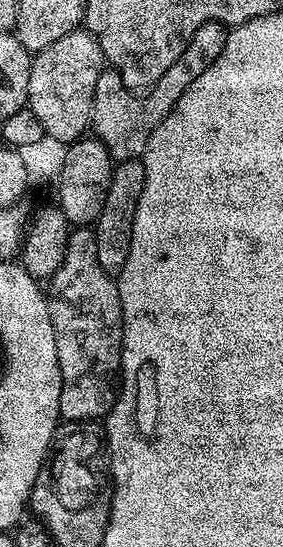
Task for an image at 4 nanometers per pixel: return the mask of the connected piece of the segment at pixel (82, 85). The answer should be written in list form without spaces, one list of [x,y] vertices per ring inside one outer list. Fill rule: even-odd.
[[[80,28],[61,36],[49,48],[38,51],[31,59],[27,106],[41,120],[48,139],[70,144],[86,135],[91,124],[93,96],[97,92],[97,76],[105,69],[105,59],[97,40]]]

